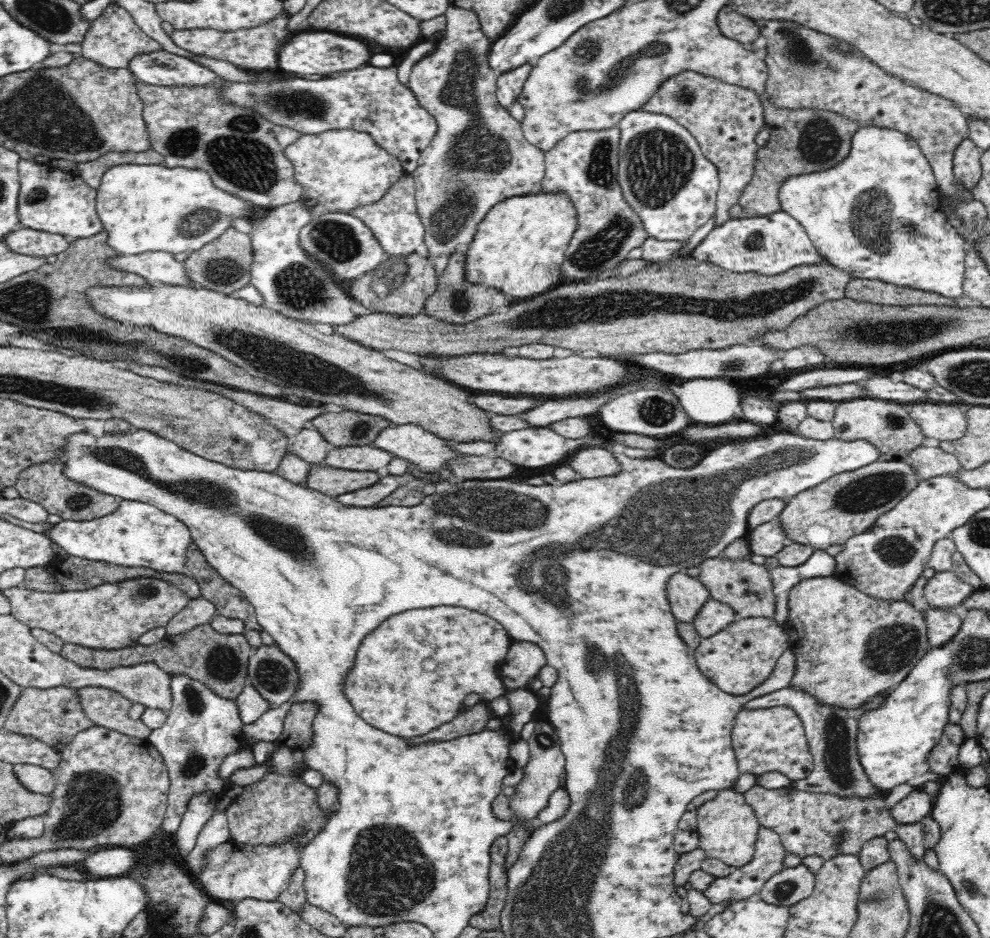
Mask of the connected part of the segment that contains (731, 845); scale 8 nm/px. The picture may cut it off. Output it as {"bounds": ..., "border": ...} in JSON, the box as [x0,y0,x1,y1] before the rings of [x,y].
{"bounds":[698,789,759,868],"border":[[[733,789],[720,790],[718,796],[710,802],[706,802],[698,811],[698,838],[700,848],[706,851],[707,857],[720,859],[727,865],[740,868],[752,862],[755,854],[755,844],[757,841],[757,830],[759,822],[751,806],[745,801],[744,795],[734,793]]]}

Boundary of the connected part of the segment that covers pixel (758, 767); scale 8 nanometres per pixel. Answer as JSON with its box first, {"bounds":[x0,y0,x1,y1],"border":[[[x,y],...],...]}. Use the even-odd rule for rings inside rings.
{"bounds":[732,707,815,783],"border":[[[790,707],[742,709],[733,724],[732,744],[740,774],[752,774],[756,777],[766,772],[780,773],[797,783],[808,778],[815,768],[805,728],[800,717]]]}

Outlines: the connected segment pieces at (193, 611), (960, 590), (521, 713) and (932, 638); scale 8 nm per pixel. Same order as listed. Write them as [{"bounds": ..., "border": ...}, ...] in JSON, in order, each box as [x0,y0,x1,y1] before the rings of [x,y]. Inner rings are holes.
[{"bounds":[165,596,216,636],"border":[[[200,596],[189,599],[186,608],[183,608],[165,625],[165,632],[170,636],[182,634],[196,626],[210,623],[216,615],[214,604],[207,598]]]},{"bounds":[924,571,974,606],"border":[[[942,571],[927,580],[924,595],[929,605],[956,606],[974,591],[974,587],[960,579],[954,571]]]},{"bounds":[505,687,540,729],"border":[[[529,687],[508,689],[505,697],[509,700],[510,713],[514,715],[506,728],[520,729],[540,710],[539,695]]]},{"bounds":[926,610,963,647],"border":[[[926,610],[928,642],[932,647],[946,646],[960,633],[963,621],[960,616],[944,610]]]}]

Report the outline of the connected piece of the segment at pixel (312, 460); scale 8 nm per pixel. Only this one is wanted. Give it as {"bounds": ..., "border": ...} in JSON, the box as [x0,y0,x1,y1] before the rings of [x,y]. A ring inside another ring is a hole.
{"bounds":[288,428,334,466],"border":[[[302,428],[295,438],[290,438],[288,451],[296,453],[312,466],[318,466],[328,456],[330,449],[334,447],[318,429]]]}

